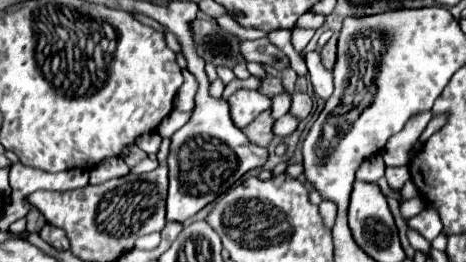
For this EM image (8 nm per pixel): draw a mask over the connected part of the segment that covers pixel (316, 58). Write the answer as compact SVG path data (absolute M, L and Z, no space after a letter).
M309 52L305 56L307 68L309 68L309 76L311 76L311 84L317 96L321 96L323 100L327 100L333 94L333 74L327 72L321 64L321 56L317 52Z

